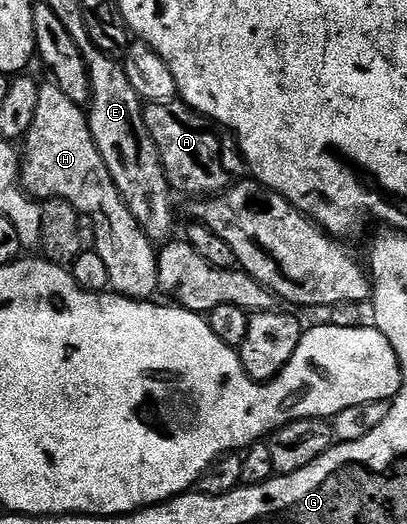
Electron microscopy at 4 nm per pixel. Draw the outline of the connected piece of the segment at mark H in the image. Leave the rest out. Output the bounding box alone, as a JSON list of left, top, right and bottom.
[20,85,161,299]

